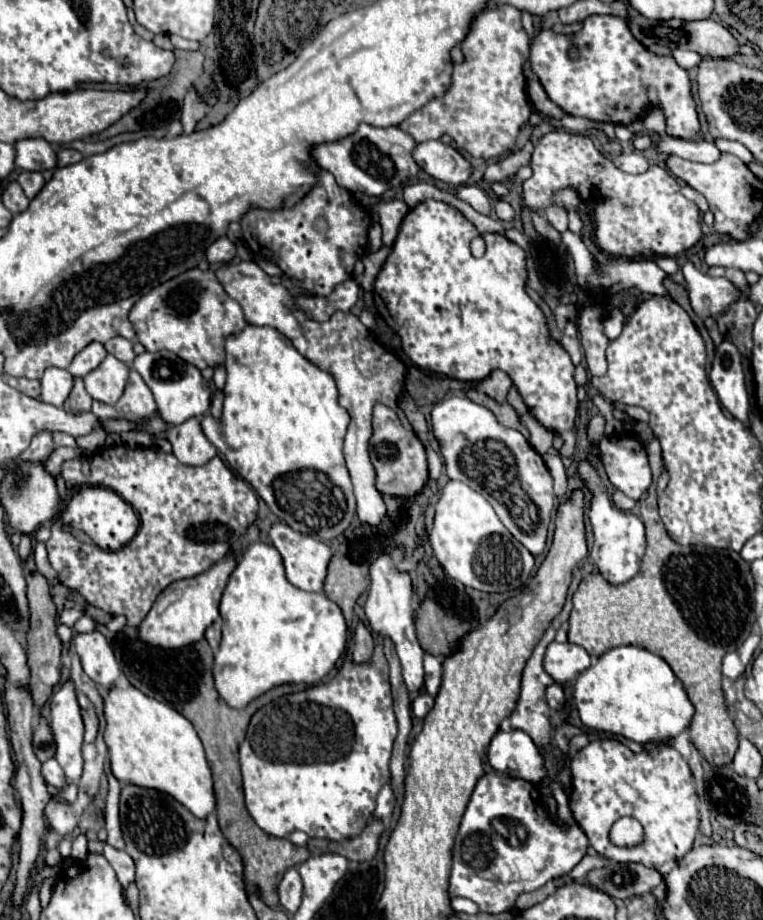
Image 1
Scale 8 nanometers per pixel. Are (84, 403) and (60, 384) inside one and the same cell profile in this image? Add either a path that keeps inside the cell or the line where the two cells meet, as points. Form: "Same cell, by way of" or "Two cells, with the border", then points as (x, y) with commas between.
Two cells, with the border (63, 408), (64, 401), (66, 401), (68, 395), (70, 394), (75, 378)

